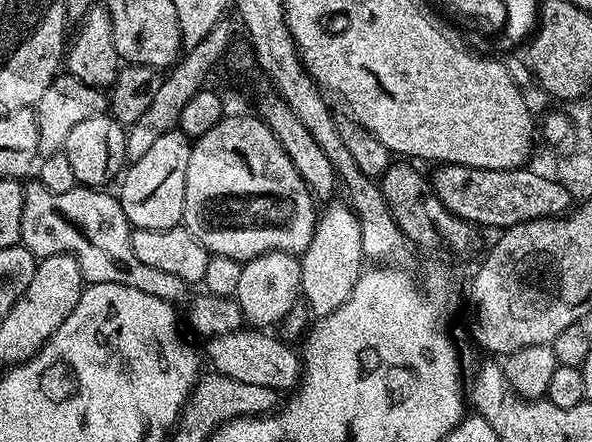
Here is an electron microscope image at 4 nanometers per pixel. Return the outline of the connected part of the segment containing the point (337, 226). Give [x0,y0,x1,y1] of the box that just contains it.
[299,199,366,319]

